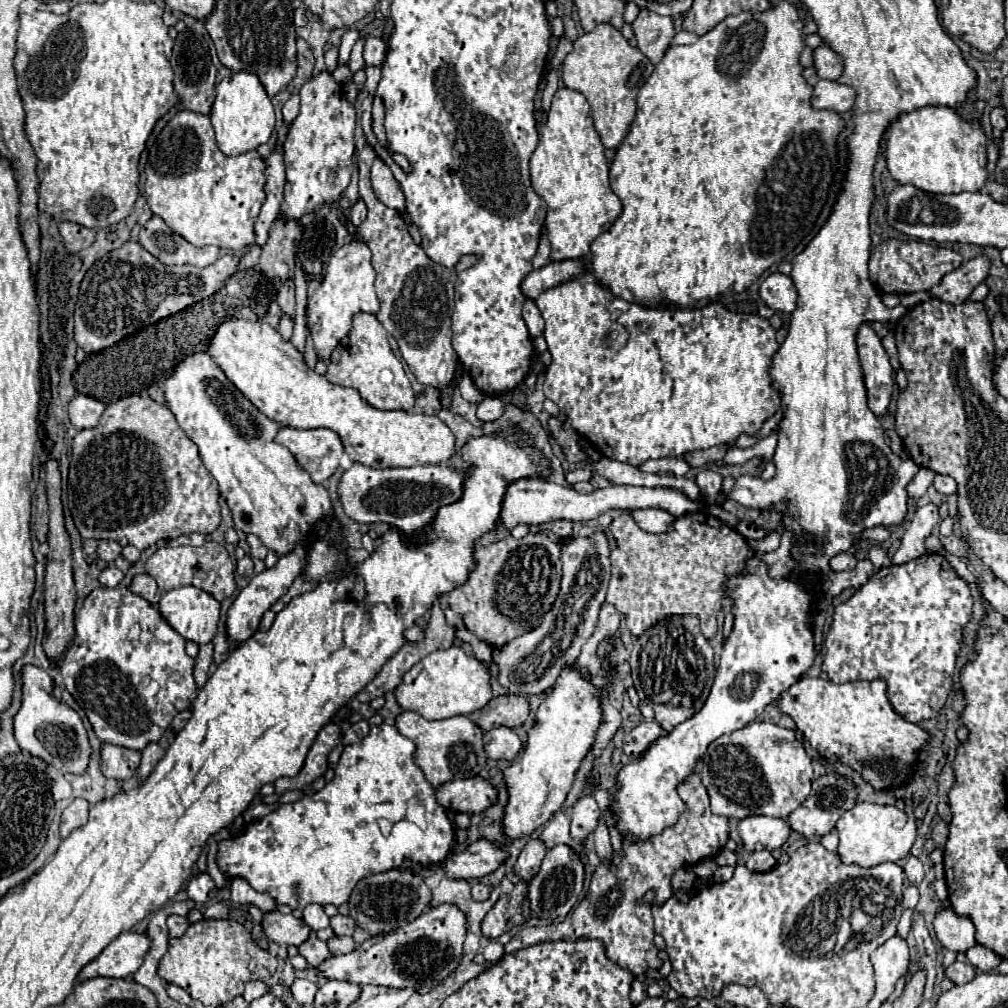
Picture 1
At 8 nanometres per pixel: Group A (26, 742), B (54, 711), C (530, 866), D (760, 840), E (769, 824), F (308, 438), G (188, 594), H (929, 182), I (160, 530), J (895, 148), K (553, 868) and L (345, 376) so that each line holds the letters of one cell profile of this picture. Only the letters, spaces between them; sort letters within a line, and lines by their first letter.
A B
C
D E
F
G
H J
I
K
L

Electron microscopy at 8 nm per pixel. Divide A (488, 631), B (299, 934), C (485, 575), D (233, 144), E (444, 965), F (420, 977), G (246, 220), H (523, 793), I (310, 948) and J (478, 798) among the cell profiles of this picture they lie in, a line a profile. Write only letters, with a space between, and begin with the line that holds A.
A C
B
D
E F
G
H
I
J

